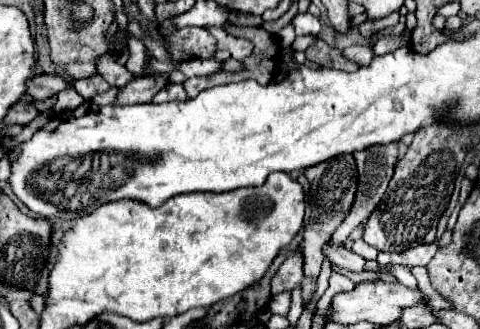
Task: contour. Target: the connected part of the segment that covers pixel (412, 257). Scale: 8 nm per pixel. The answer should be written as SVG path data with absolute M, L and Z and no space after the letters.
M422 243L420 247L412 247L402 253L378 253L376 261L378 265L390 265L390 263L400 263L406 267L416 267L416 265L428 265L434 253L438 251L438 243Z

